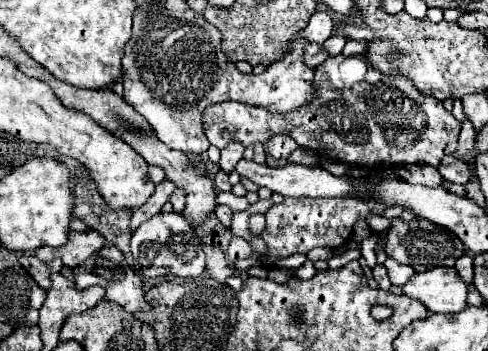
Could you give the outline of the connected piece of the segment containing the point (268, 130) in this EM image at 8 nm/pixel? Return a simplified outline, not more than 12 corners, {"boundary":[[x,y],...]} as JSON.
{"boundary":[[361,54],[315,68],[287,114],[203,112],[217,148],[285,134],[371,170],[429,164],[461,122]]}

